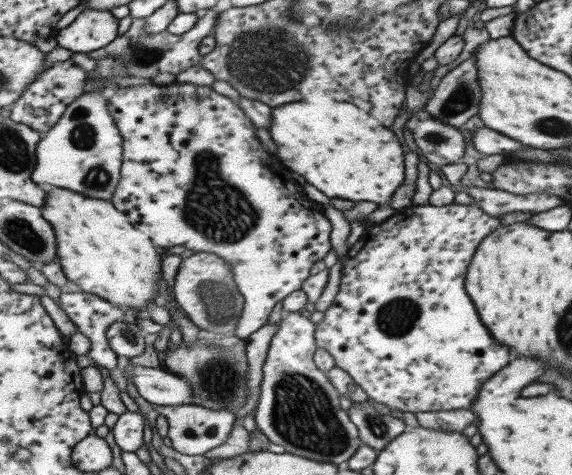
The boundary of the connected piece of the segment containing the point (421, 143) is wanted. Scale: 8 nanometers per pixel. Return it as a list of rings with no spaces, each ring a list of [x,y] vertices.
[[[427,111],[412,113],[403,129],[409,129],[417,151],[435,167],[456,164],[465,153],[465,137],[457,127],[436,121]]]

